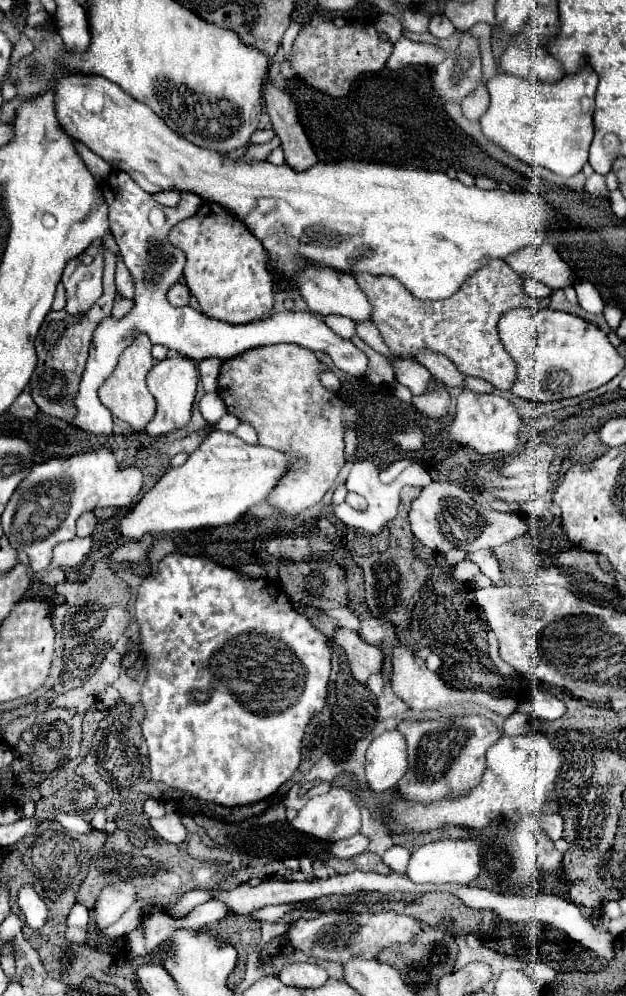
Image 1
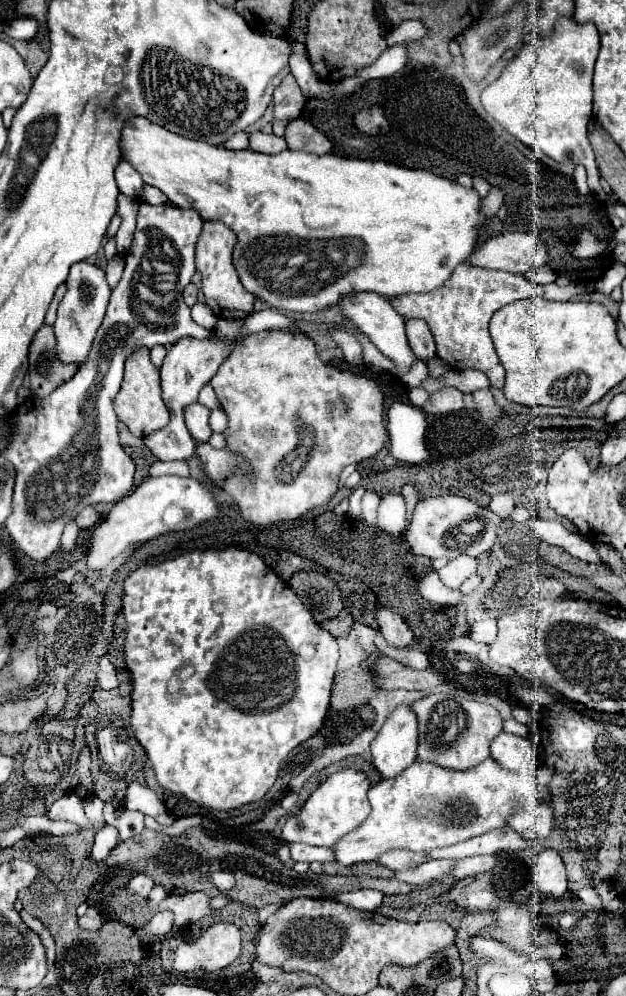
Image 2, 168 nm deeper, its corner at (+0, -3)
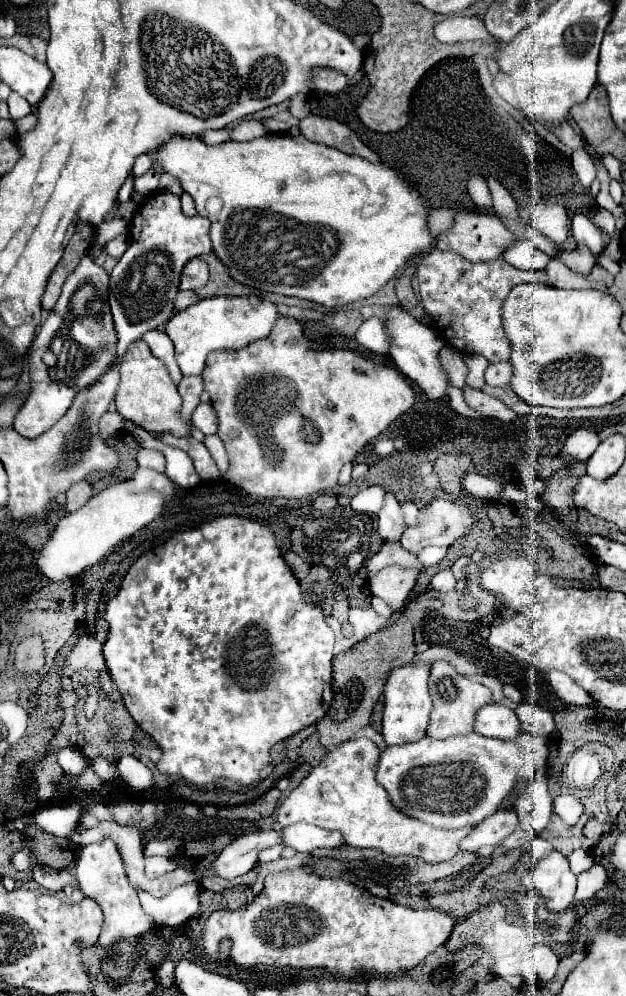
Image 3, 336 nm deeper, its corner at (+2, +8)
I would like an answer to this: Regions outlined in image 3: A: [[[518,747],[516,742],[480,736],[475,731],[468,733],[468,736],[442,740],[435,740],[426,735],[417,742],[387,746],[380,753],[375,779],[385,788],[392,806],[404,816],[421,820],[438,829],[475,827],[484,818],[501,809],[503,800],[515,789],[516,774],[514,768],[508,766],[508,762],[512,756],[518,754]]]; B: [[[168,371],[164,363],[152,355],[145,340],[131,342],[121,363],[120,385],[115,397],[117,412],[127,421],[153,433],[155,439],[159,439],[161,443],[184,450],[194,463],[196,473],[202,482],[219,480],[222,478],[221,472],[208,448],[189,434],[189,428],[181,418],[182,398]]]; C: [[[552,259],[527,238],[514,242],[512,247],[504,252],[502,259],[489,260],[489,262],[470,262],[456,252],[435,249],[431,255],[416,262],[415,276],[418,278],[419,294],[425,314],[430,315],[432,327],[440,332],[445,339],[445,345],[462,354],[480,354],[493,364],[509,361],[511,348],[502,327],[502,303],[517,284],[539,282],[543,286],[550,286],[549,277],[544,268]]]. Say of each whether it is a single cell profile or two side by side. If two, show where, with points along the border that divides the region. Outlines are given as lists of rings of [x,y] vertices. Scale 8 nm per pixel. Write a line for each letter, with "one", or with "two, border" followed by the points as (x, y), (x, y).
A: one
B: two, border (189, 434), (174, 435), (171, 432), (165, 431), (155, 435)
C: two, border (502, 259), (521, 269), (543, 270)

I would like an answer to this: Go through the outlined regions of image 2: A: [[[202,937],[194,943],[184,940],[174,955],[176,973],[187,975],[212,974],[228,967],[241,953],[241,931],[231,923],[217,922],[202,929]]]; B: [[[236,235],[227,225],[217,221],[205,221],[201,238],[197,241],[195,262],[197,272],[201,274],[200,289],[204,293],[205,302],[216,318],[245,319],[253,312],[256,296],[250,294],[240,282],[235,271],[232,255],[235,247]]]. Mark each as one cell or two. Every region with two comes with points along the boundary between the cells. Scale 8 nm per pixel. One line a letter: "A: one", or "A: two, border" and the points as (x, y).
A: one
B: one

